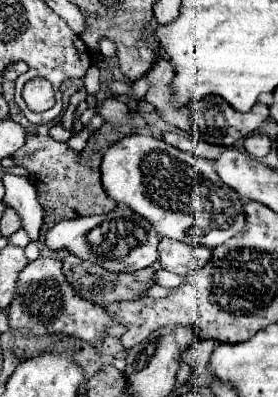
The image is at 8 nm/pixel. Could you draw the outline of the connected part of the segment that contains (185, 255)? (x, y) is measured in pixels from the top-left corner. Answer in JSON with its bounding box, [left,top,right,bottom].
[159,238,211,274]

